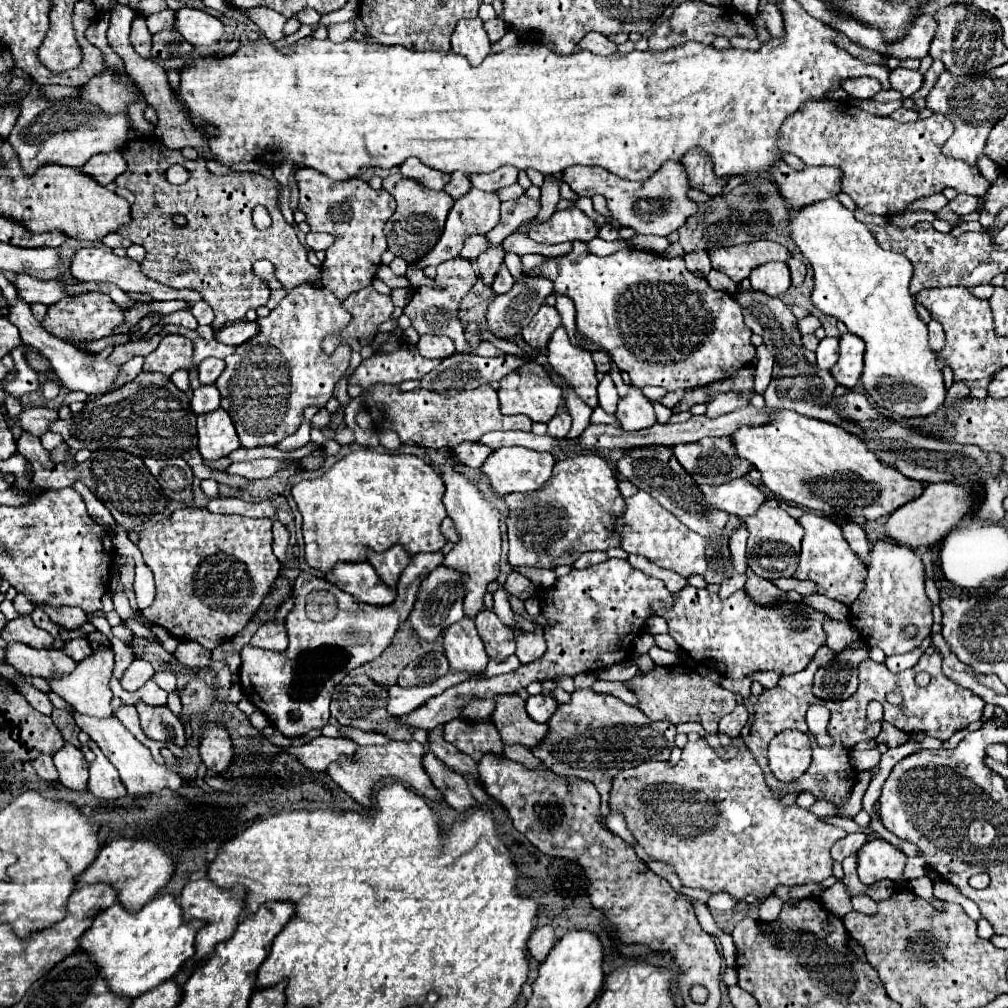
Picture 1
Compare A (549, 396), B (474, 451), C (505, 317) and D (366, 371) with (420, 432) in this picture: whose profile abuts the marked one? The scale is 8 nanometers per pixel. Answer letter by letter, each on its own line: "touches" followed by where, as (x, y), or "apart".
A: touches (513, 414)
B: touches (464, 441)
C: apart
D: touches (381, 383)

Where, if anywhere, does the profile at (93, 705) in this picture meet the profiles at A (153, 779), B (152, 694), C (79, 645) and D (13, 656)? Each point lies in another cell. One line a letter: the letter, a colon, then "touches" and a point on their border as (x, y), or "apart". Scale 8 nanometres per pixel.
A: touches (92, 715)
B: touches (110, 687)
C: touches (86, 657)
D: touches (64, 675)

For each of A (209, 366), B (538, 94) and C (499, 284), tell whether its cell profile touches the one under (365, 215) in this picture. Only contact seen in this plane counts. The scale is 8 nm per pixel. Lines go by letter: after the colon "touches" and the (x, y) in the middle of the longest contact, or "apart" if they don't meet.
A: apart
B: touches (326, 175)
C: apart

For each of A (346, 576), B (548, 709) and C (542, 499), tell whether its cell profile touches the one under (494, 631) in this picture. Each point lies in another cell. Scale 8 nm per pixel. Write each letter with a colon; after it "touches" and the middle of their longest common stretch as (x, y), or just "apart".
A: apart
B: apart
C: apart

